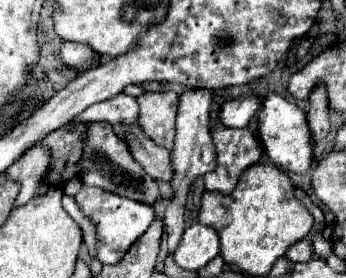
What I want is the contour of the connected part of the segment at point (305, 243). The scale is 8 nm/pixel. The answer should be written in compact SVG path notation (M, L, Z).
M305 238L305 240L299 240L297 244L293 244L293 248L289 248L287 252L287 258L291 262L307 262L313 258L313 246L311 246L311 240Z

